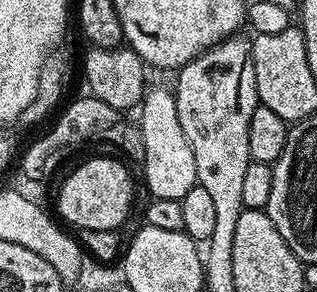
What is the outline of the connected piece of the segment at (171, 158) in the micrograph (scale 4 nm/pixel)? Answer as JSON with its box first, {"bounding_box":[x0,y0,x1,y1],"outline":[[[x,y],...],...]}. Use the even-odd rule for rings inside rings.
{"bounding_box":[138,87,197,200],"outline":[[[171,87],[152,88],[145,91],[143,101],[138,109],[138,127],[141,130],[142,141],[145,142],[146,156],[142,163],[144,169],[144,184],[148,187],[148,196],[152,198],[170,198],[181,200],[190,194],[192,188],[197,187],[196,167],[194,166],[194,150],[190,150],[190,142],[186,142],[186,133],[182,131],[182,122],[178,122],[178,106]]]}

